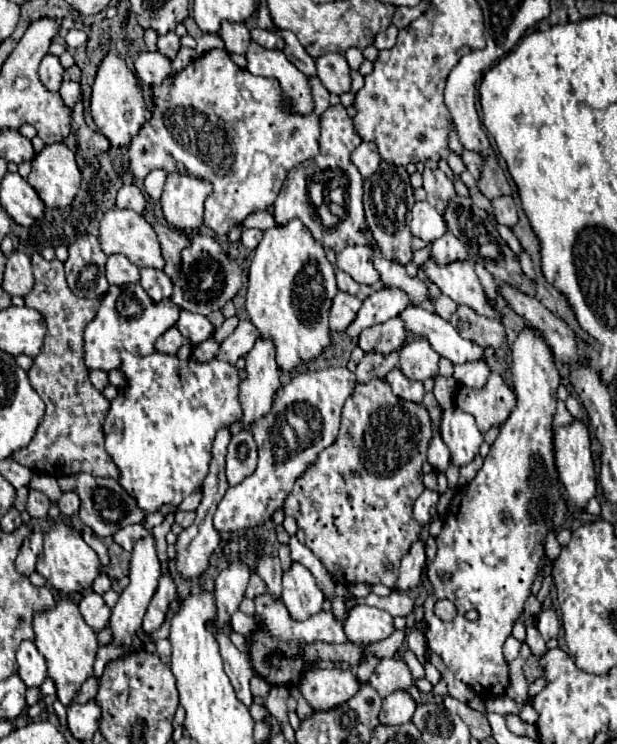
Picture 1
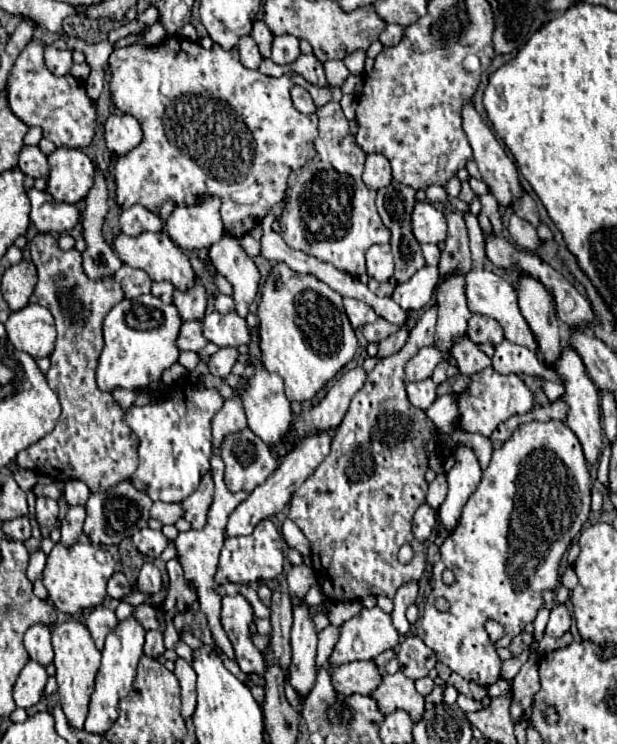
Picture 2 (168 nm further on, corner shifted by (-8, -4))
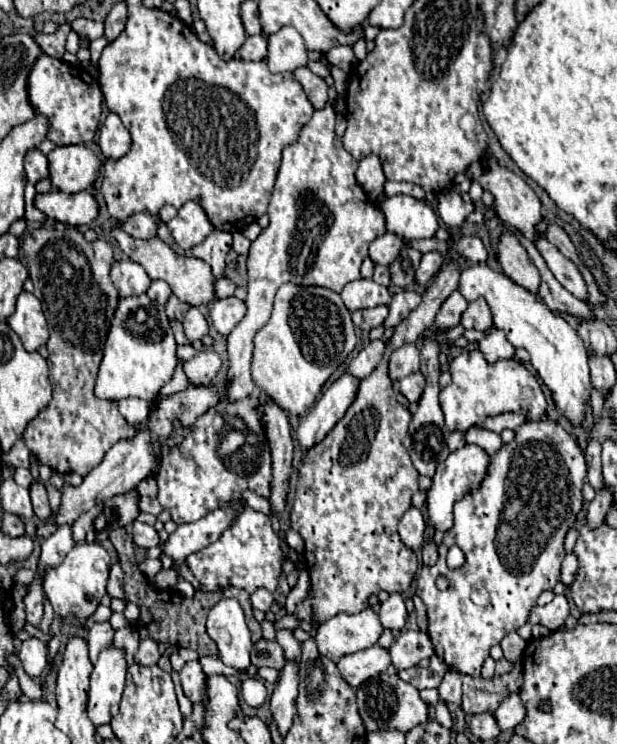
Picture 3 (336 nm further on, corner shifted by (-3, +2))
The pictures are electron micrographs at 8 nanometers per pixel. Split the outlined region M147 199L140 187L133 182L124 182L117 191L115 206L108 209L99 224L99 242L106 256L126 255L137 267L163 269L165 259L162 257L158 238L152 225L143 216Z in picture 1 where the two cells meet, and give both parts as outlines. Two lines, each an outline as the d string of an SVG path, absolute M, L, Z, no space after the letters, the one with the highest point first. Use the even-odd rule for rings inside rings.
M124 182L122 187L117 191L117 199L115 206L121 209L131 209L136 213L143 214L147 205L147 199L142 193L140 187L133 182Z
M118 206L108 209L99 224L99 242L106 256L116 253L126 255L126 258L139 268L163 269L165 266L154 228L146 221L143 214L134 210L121 209Z

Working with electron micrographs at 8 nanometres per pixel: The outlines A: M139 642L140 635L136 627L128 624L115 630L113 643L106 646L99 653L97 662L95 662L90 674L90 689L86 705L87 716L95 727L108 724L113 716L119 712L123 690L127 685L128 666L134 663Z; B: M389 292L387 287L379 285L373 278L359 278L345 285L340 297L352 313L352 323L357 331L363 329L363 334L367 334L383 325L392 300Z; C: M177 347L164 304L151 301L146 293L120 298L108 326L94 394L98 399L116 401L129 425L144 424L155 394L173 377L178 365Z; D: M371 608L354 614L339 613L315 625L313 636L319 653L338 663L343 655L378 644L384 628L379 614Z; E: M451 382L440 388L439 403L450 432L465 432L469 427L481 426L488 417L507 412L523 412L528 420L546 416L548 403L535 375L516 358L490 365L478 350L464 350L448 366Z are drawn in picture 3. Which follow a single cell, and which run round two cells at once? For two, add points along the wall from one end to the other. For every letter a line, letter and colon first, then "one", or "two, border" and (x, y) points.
A: two, border (113, 643), (119, 645), (125, 651), (125, 659), (128, 665)
B: two, border (387, 306), (379, 304), (370, 308), (361, 308), (352, 314)
C: two, border (116, 401), (124, 396), (137, 396), (151, 402)
D: one
E: one

